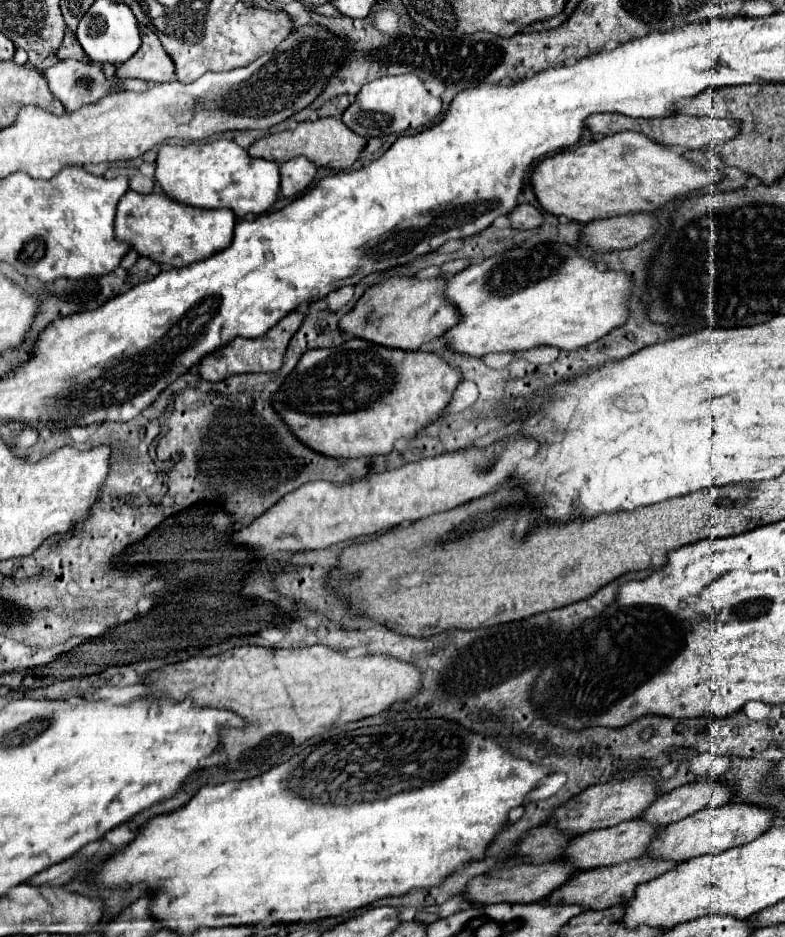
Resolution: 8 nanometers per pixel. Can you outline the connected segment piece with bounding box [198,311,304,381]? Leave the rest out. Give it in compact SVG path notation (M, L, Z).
M292 311L278 325L274 325L274 329L270 329L264 337L256 337L256 339L236 337L234 341L228 343L228 347L214 351L200 361L200 365L198 365L200 375L206 381L222 381L222 379L226 379L230 375L238 375L238 373L274 373L274 371L278 371L282 367L284 351L292 339L292 335L302 325L302 321L304 321L304 315L298 311Z

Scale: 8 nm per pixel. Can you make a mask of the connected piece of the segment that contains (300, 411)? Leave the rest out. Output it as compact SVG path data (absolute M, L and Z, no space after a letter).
M346 339L332 349L312 349L304 353L294 371L272 395L272 407L282 413L284 423L300 437L308 449L328 457L366 457L386 455L400 437L414 437L440 417L454 389L460 383L460 371L444 363L438 355L424 351L400 351L378 347L362 339Z

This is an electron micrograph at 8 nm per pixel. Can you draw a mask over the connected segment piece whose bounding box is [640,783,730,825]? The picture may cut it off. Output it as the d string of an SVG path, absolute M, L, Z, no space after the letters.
M688 783L664 797L658 797L640 817L648 817L648 821L660 821L660 825L676 823L704 807L720 807L730 803L730 789L726 785L710 785L710 783Z

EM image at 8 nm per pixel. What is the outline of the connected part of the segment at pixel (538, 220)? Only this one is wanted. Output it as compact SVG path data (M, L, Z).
M518 203L518 207L508 215L508 219L510 219L512 229L536 229L542 225L544 217L536 207Z

